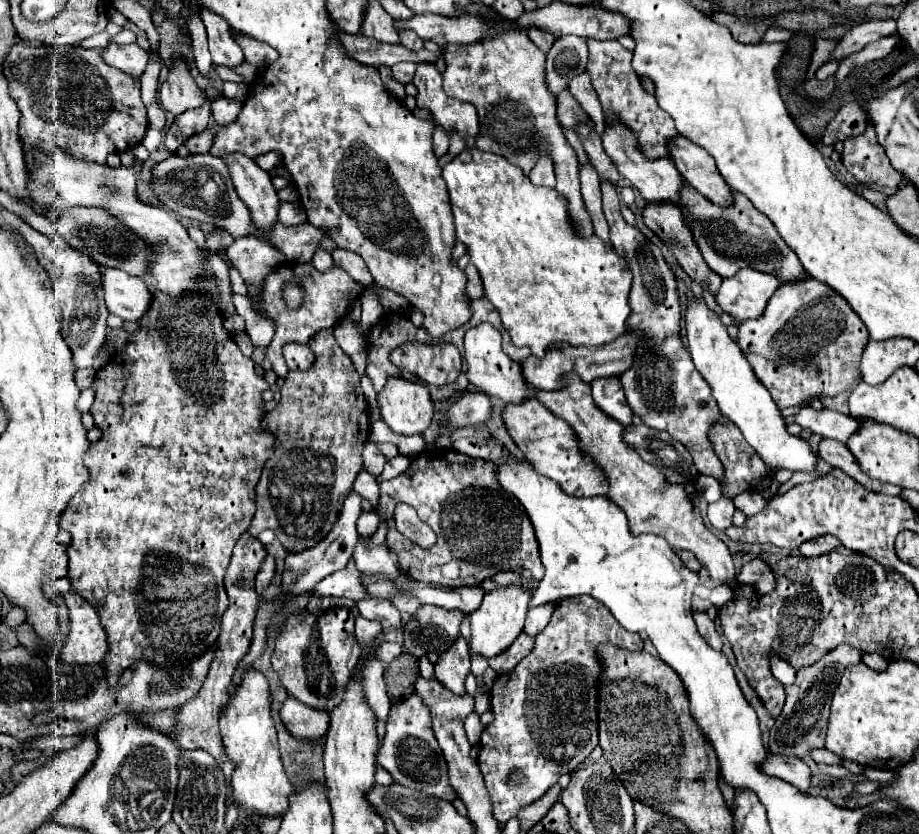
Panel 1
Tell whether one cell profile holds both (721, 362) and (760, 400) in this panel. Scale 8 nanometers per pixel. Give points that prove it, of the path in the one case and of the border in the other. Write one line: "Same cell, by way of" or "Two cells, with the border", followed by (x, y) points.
Same cell, by way of (738, 380)

